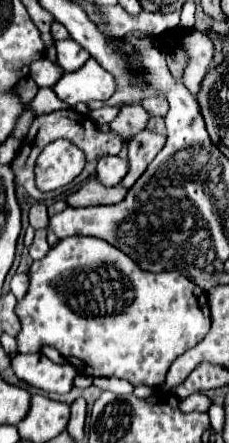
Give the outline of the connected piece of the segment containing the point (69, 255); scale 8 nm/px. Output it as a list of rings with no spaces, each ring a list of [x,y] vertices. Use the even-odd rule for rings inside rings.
[[[76,235],[76,237],[66,237],[62,239],[58,245],[54,245],[48,255],[40,261],[34,261],[30,271],[30,287],[26,297],[16,305],[16,313],[20,317],[22,329],[16,335],[16,343],[18,343],[18,353],[38,353],[44,345],[50,345],[54,349],[58,349],[66,361],[70,365],[76,367],[76,371],[80,375],[88,375],[88,377],[118,377],[118,379],[126,379],[130,381],[134,387],[138,385],[150,385],[150,387],[162,387],[166,381],[166,371],[170,367],[170,363],[184,353],[186,349],[198,345],[206,333],[210,331],[210,307],[208,307],[208,297],[206,291],[196,287],[190,279],[186,279],[180,271],[160,271],[160,273],[150,273],[140,269],[128,255],[124,255],[120,249],[112,247],[110,243],[96,239],[96,237],[84,237],[84,235]]]

